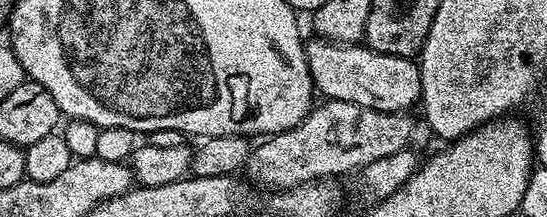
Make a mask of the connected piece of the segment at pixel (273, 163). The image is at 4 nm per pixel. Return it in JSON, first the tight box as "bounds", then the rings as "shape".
{"bounds":[246,99,412,190],"shape":[[[325,99],[317,103],[308,116],[285,132],[278,132],[259,141],[260,144],[248,153],[246,173],[256,184],[267,190],[283,190],[305,184],[310,180],[328,180],[344,176],[347,172],[359,173],[370,162],[378,162],[378,158],[390,158],[390,154],[398,154],[398,150],[409,147],[412,140],[411,115],[403,112],[379,112],[366,106],[354,106],[354,102],[338,102]]]}

